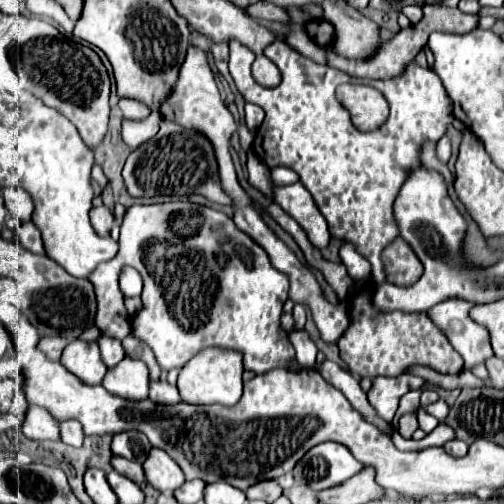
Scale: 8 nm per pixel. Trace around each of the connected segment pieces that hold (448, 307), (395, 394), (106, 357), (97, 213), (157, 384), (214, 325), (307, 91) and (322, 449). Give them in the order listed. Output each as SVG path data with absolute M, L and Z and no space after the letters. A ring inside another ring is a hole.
M449 298L449 302L441 302L441 306L429 308L425 314L439 326L451 346L463 356L465 368L471 368L485 358L493 356L489 332L485 326L475 324L469 316L469 310L475 302L461 302L461 298Z
M399 374L393 378L379 376L373 380L373 386L367 392L367 398L369 398L371 406L377 410L377 414L383 420L391 422L397 412L399 398L403 394L407 394L409 390L421 388L423 384L425 384L425 380L421 380L419 376L411 376L411 374Z
M101 336L99 340L97 340L97 344L99 344L99 350L101 350L101 360L105 362L105 366L115 366L117 362L121 362L123 360L123 356L125 356L125 350L123 350L123 346L121 346L121 342L117 342L115 338L105 338L105 336Z
M99 206L91 210L91 226L99 236L109 236L111 232L111 224L113 224L113 214L107 206Z
M151 380L149 382L149 398L157 404L177 404L177 402L181 402L177 388L171 386L167 380Z
M191 202L127 208L121 224L119 252L109 262L97 266L89 276L97 292L97 302L117 302L119 274L123 266L133 266L143 278L143 308L133 318L133 334L149 344L163 370L183 368L197 352L209 346L241 352L245 370L255 374L263 374L271 368L285 368L287 362L295 358L295 350L291 342L287 342L287 332L279 324L283 302L287 298L287 278L271 266L267 252L241 232L223 212ZM171 216L175 216L175 234L169 222Z
M237 40L229 42L229 70L237 90L245 102L265 110L265 120L255 132L255 154L267 166L287 166L295 170L301 184L311 192L319 212L325 216L331 236L353 244L357 252L371 262L373 284L385 282L381 250L399 236L393 220L393 202L401 182L419 162L417 146L421 146L425 138L437 142L454 119L452 101L439 76L429 68L409 64L405 74L397 78L361 82L383 92L391 114L381 128L359 132L351 124L349 112L335 98L339 84L353 82L349 74L301 56L283 40L271 42L265 48L265 56L281 70L283 80L277 88L259 86L251 76L255 54Z
M323 442L311 448L293 468L293 478L297 484L305 484L311 490L319 492L345 480L353 478L361 472L363 464L355 460L355 456L337 442Z

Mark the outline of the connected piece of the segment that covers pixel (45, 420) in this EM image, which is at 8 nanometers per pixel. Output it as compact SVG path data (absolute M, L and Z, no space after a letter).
M41 406L27 408L21 422L21 430L27 438L33 440L59 440L59 422Z

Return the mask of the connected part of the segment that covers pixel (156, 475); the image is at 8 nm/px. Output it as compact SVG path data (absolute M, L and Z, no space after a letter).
M159 448L149 450L149 458L143 462L143 470L145 480L159 492L173 492L185 482L185 476L177 462L173 462L173 458L169 458L169 454Z

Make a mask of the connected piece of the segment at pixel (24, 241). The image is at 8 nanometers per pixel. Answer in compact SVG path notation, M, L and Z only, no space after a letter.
M21 222L15 234L17 234L21 246L25 246L29 252L33 252L33 254L43 254L43 242L41 242L39 230L35 228L33 222Z

